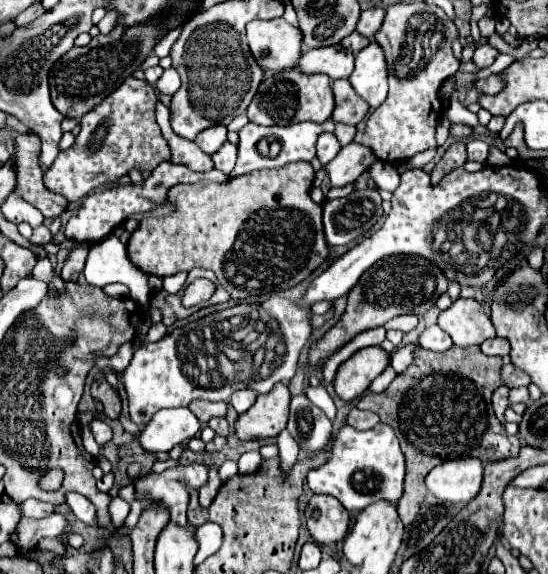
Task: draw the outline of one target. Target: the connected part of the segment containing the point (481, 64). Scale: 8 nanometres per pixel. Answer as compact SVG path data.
M478 44L472 62L480 70L480 68L488 68L496 60L496 56L498 56L498 50L496 48L492 48L490 44Z

